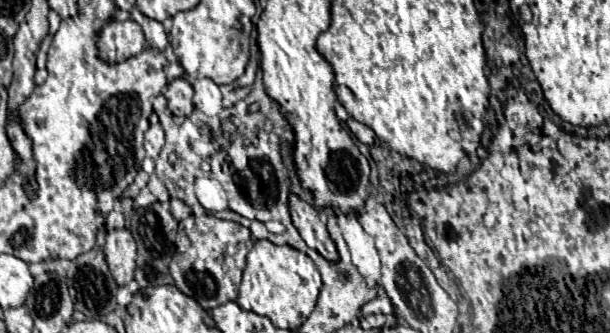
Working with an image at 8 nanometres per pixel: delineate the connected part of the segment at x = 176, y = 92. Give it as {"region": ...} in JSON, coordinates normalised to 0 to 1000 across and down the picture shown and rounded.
{"region":[[[287,234],[277,246],[267,288],[287,348],[310,348],[316,336],[316,258],[303,234]]]}

